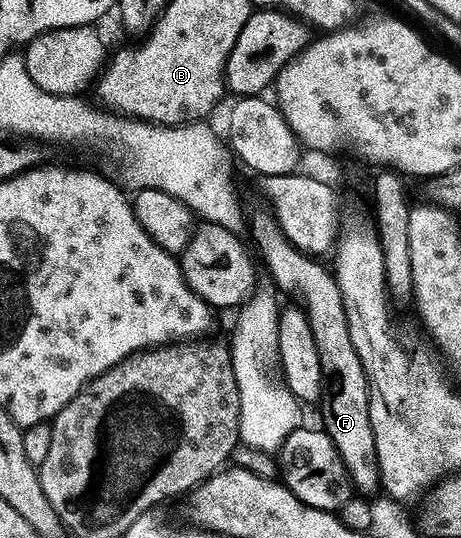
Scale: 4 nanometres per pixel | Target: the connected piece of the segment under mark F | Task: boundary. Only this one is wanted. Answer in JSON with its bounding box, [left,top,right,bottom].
[253,211,386,514]

